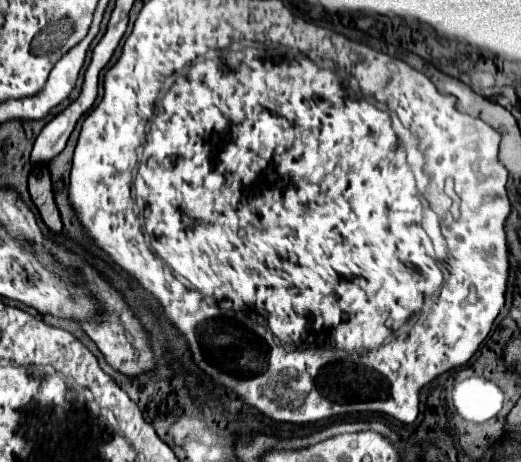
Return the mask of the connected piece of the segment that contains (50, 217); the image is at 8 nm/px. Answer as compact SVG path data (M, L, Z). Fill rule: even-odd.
M47 166L33 168L33 172L29 176L29 194L31 194L31 200L33 200L33 204L37 206L37 210L41 214L41 220L45 222L45 226L51 232L59 234L63 230L63 224L61 224L59 210L57 210L55 200L53 200L51 176L49 176Z

